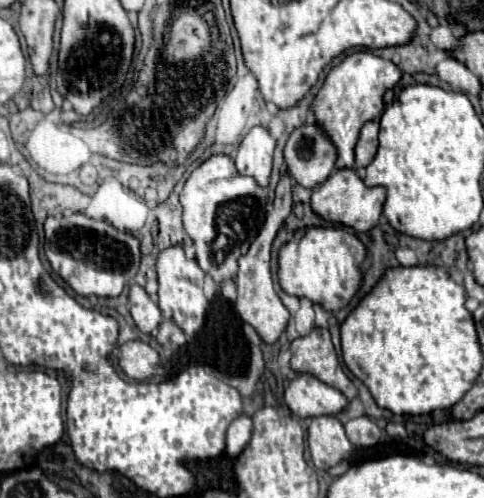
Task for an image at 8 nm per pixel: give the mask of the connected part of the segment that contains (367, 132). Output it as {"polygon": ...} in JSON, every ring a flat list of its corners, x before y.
{"polygon":[[367,121,361,129,361,137,355,147,355,167,367,167,377,151,377,133,379,133,379,123,377,121]]}

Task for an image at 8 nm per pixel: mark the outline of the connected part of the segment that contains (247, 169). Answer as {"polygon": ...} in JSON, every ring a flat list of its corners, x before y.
{"polygon":[[253,127,245,139,241,141,235,165,241,175,251,175,255,181,263,187,269,183,271,167,273,167,273,151,275,151,277,139,269,133,267,127]]}

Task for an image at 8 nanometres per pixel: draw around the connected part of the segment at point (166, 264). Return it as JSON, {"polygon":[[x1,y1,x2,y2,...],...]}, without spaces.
{"polygon":[[173,245,159,253,157,275,159,275,159,307,163,311,163,317,173,319,187,335,195,335,201,329,207,311,207,297,203,293,205,273,199,267,197,259,187,259,183,247]]}

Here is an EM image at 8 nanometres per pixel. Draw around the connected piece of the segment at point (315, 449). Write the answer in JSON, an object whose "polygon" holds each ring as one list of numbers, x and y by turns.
{"polygon":[[321,415,311,421,307,429,307,441,311,451,311,461,321,471,335,467,351,453,351,443,345,435,343,425,339,423,337,417,331,415]]}

